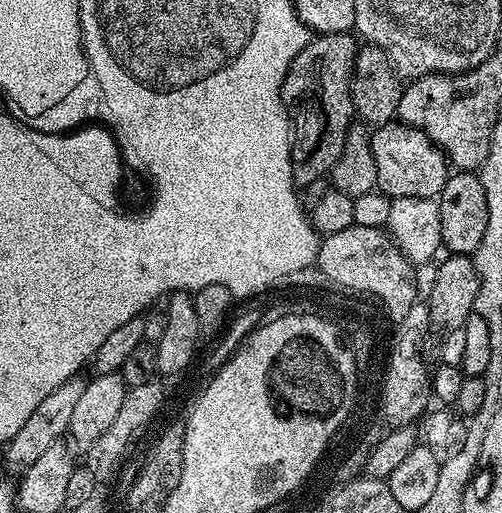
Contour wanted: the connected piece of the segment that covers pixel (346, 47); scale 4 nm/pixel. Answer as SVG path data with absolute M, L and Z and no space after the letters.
M324 32L308 39L307 45L293 60L283 83L283 107L291 117L293 143L291 145L291 169L296 185L306 186L314 180L322 180L331 167L339 161L345 150L347 132L356 119L355 107L351 101L351 75L355 73L355 55L360 45L351 32Z

